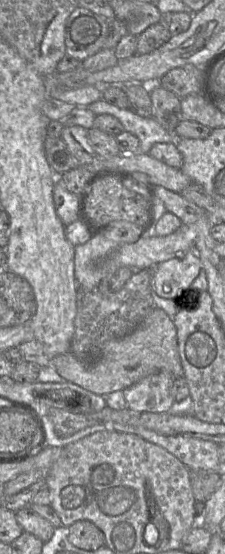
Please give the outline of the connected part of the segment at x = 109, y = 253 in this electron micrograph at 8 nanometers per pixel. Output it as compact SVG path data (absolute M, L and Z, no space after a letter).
M182 225L175 232L166 236L157 236L153 233L134 243L117 243L109 240L104 234L91 237L86 243L75 246L74 264L75 277L78 283L78 292L91 291L98 287L107 276L112 275L120 267L129 267L134 270L153 269L157 264L176 257L178 252L194 250L193 226Z

